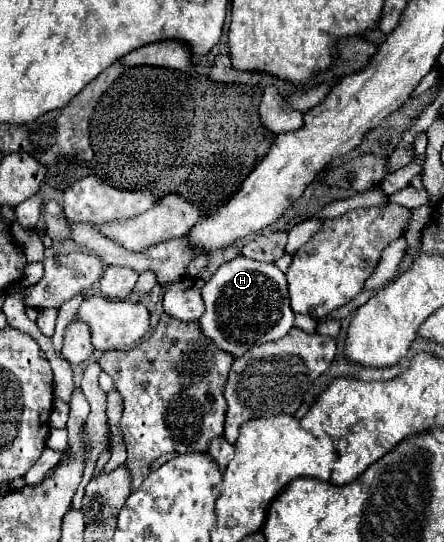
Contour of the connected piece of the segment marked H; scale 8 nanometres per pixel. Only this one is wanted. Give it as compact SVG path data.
M235 256L231 262L225 262L223 266L217 268L217 272L205 282L201 292L205 300L205 314L199 320L201 330L219 348L231 352L233 356L241 356L253 346L259 346L263 342L279 340L293 328L293 310L289 306L287 280L285 274L271 262L255 262L255 260L247 260L245 256Z

